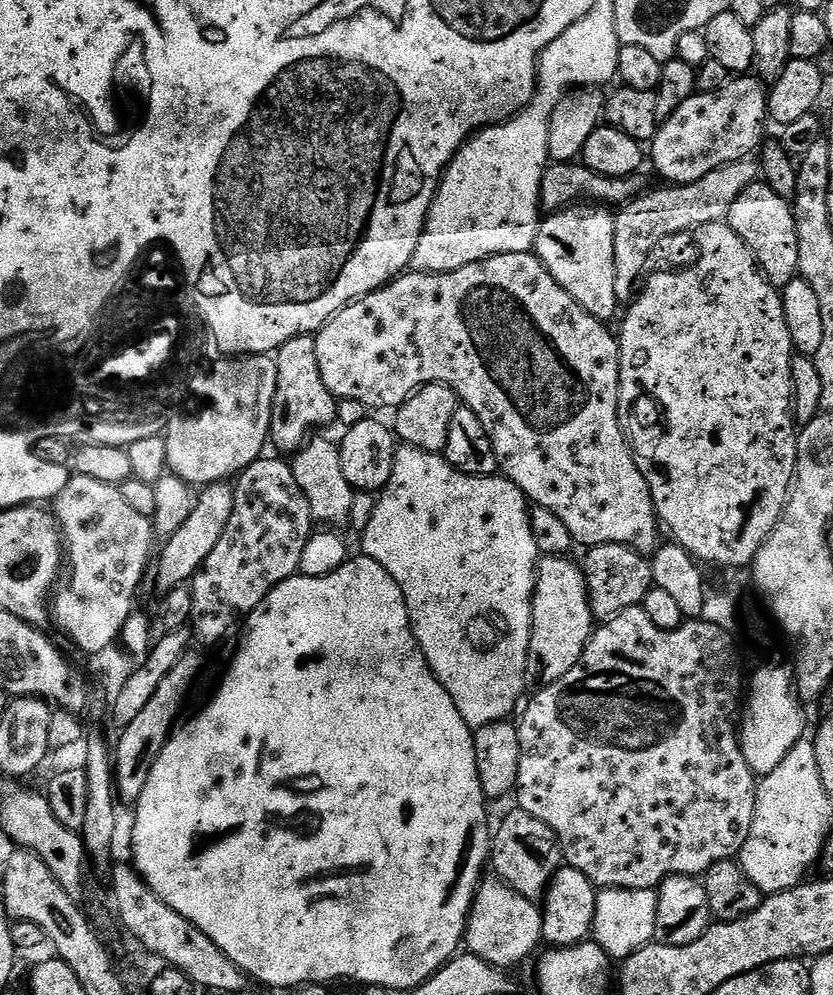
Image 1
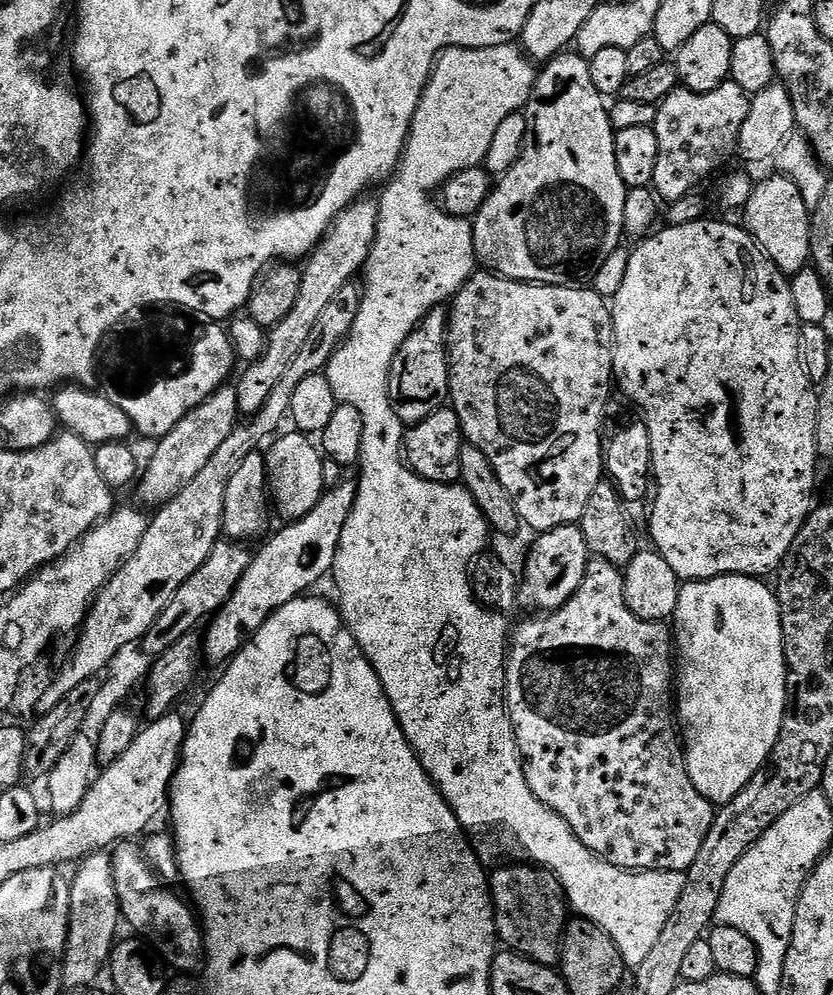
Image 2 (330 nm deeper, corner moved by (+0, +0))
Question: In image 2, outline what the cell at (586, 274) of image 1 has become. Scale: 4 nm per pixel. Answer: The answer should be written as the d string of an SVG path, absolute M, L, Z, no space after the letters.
M563 52L554 59L547 61L536 74L536 81L526 105L528 112L528 133L524 136L524 145L520 148L520 157L508 168L504 177L495 181L492 192L485 204L478 210L472 220L474 234L474 250L476 259L485 269L491 270L509 280L525 280L527 284L566 284L569 286L588 282L592 275L611 258L625 239L623 214L629 189L622 182L622 174L618 174L618 158L614 154L616 132L612 127L612 117L605 97L601 96L590 78L588 60L576 52Z

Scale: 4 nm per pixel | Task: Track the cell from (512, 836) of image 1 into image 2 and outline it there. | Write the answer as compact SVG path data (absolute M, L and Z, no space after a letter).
M508 862L500 867L504 866L490 876L499 943L539 964L559 965L560 943L564 940L566 923L566 901L558 878L552 872L527 862Z

